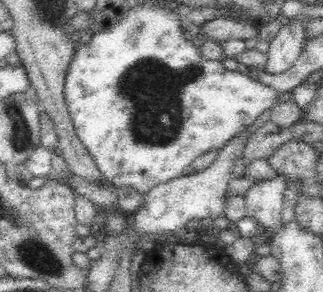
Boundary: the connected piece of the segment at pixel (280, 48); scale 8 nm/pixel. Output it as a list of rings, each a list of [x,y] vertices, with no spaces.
[[[291,18],[287,25],[282,25],[279,33],[270,39],[267,63],[261,68],[262,71],[280,74],[297,61],[306,40],[306,23],[306,18]]]

